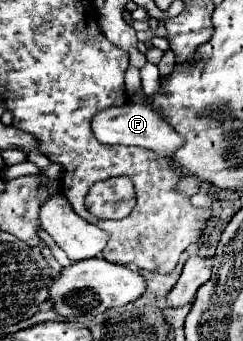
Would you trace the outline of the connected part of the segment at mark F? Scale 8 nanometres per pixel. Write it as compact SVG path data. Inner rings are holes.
M147 101L127 103L121 107L111 107L111 109L97 113L95 121L93 121L93 133L101 143L135 145L135 147L151 149L163 157L171 157L177 149L181 149L185 145L185 139L175 129L171 129L171 125Z

